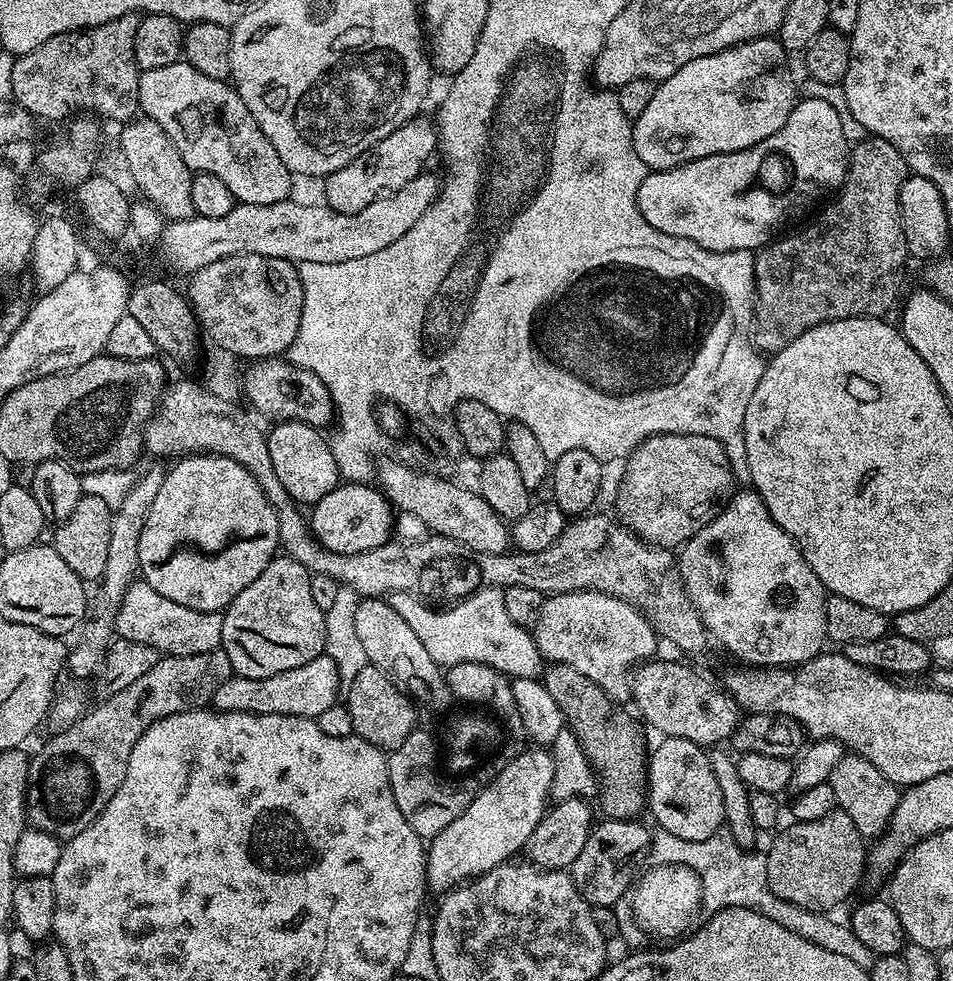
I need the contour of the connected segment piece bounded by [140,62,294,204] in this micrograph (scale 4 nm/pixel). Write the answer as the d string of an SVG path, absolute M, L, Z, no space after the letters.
M177 62L143 73L140 99L143 115L162 126L186 166L193 173L205 172L222 178L233 201L273 204L291 193L288 191L294 181L293 173L278 158L278 150L262 134L231 83L206 78L194 66Z

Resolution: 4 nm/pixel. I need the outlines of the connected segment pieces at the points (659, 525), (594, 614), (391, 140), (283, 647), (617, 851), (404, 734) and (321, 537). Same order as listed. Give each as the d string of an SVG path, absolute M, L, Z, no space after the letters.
M686 434L650 436L632 451L624 466L620 501L616 504L617 510L620 511L619 523L647 544L657 544L659 548L679 549L691 536L698 534L698 530L706 527L734 495L732 463L728 461L728 455L724 453L722 445L714 438Z
M558 592L549 595L536 616L534 639L541 657L553 664L574 666L578 674L586 674L614 702L624 702L632 694L634 669L657 655L658 637L652 623L634 606L601 592Z
M431 119L407 120L401 128L394 130L382 142L378 142L370 150L361 154L359 160L352 160L337 172L331 172L323 181L324 196L327 207L336 212L354 214L358 210L366 210L370 202L381 200L391 192L402 190L406 182L425 171L428 159L438 148L438 129Z
M287 554L277 555L250 586L223 609L220 648L226 658L230 658L235 675L270 678L325 655L326 614L310 594L312 577L313 573L302 566L302 562Z
M604 818L601 821L601 824L599 821L593 827L592 832L586 838L586 846L582 846L582 854L578 854L578 858L574 858L570 875L574 886L589 904L616 906L623 898L624 891L626 891L626 896L629 889L633 887L634 881L641 871L640 863L649 855L650 832L647 832L636 820Z
M365 666L354 674L352 680L347 681L346 707L350 714L352 731L370 742L376 748L383 748L385 753L392 752L411 734L417 727L416 712L418 708L410 699L407 692L387 676L381 668Z
M344 482L311 505L306 519L312 539L334 554L358 554L389 543L393 509L383 491L364 482Z

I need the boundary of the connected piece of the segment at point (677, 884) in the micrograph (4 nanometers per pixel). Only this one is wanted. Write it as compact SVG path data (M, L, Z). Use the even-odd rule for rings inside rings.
M668 863L661 864L649 867L649 872L645 871L639 877L631 893L632 916L646 935L657 936L660 942L675 942L697 927L694 906L698 900L698 882L691 886L691 868L691 865L685 864L680 868L670 866L668 870Z

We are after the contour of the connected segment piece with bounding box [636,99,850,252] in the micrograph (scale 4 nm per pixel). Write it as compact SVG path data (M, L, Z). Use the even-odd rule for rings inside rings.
M804 100L792 105L792 112L784 125L770 138L758 142L753 148L737 152L723 152L678 168L649 171L648 177L638 186L636 205L658 230L676 239L689 239L712 252L752 252L762 244L760 236L771 237L780 219L788 212L788 203L811 190L815 184L829 184L839 189L848 173L850 140L844 137L844 124L836 117L836 108L828 100Z

